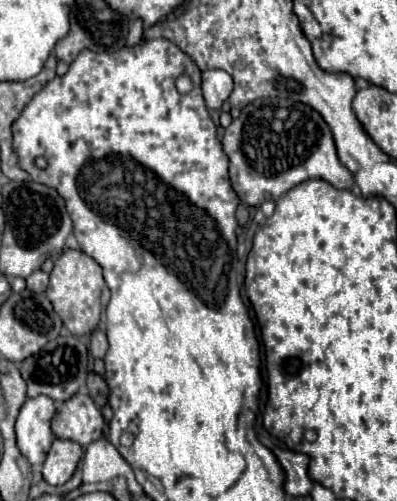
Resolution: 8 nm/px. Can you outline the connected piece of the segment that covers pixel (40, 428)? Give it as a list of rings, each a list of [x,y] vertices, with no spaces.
[[[37,396],[27,398],[17,416],[17,448],[31,464],[43,464],[51,442],[55,440],[51,432],[53,414],[53,400],[49,400],[49,396]]]

